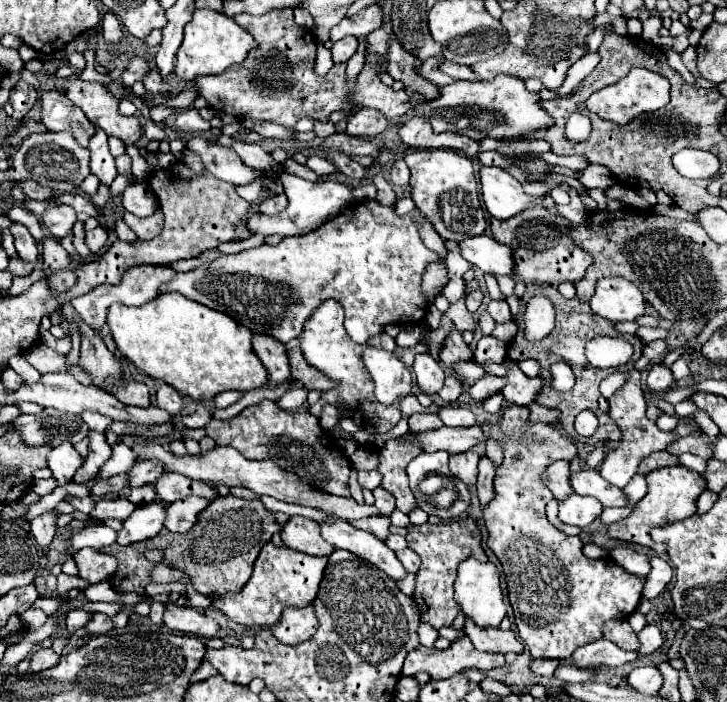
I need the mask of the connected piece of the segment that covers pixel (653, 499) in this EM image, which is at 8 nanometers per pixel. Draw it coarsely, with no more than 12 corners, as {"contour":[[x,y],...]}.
{"contour":[[683,465],[649,473],[647,495],[609,537],[651,547],[651,529],[697,513],[707,483]]}

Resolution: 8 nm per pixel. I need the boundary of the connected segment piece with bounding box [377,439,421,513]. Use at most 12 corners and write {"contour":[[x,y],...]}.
{"contour":[[389,439],[377,453],[381,487],[395,495],[397,509],[417,507],[405,467],[421,449]]}

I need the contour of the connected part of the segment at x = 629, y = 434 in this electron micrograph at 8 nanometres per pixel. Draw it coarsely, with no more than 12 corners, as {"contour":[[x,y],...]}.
{"contour":[[639,371],[609,399],[621,441],[599,473],[623,489],[637,463],[679,437],[645,417]]}

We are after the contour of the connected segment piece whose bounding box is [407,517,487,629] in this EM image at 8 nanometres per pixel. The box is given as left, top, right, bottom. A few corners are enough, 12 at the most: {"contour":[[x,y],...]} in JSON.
{"contour":[[471,517],[417,525],[413,601],[435,629],[453,625],[457,565],[487,561]]}

